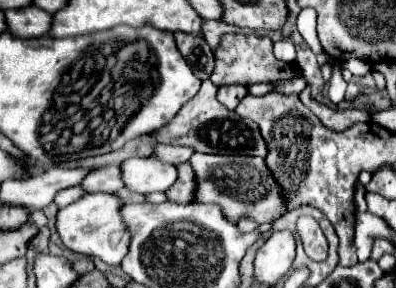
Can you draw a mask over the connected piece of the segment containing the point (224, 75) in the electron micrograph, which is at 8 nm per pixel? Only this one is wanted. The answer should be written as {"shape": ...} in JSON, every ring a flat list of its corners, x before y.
{"shape":[[227,33,221,35,221,41,215,55,215,69,211,75,211,81,215,85,253,85,253,83,269,83,275,79,289,79,297,73,293,63,283,63,273,55,273,41,269,37,257,37,257,35,237,35]]}

